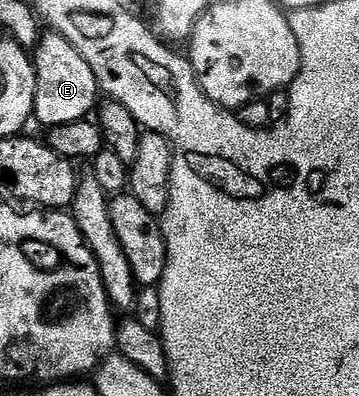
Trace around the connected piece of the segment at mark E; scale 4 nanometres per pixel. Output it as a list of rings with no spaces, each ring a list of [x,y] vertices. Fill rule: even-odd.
[[[53,31],[43,32],[38,46],[32,50],[32,60],[38,84],[34,100],[35,122],[39,121],[43,127],[76,123],[87,120],[95,112],[100,98],[96,75],[92,67],[88,67],[84,55],[80,55],[80,51],[76,51],[76,47],[72,47],[64,35]]]

